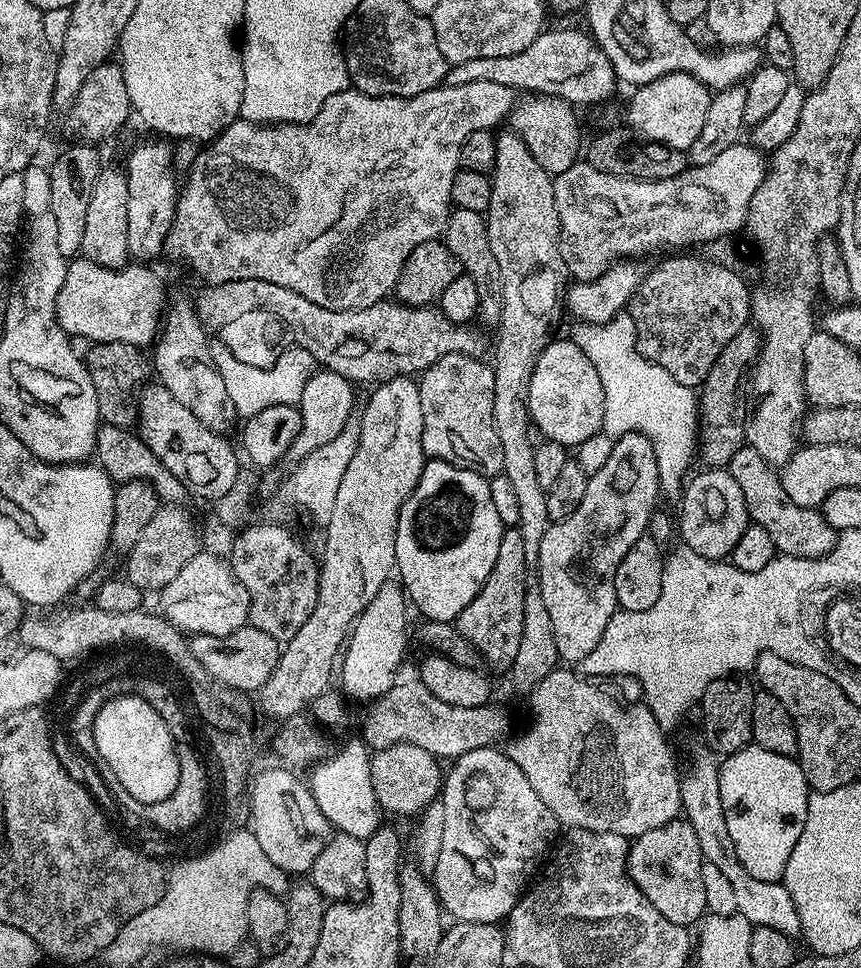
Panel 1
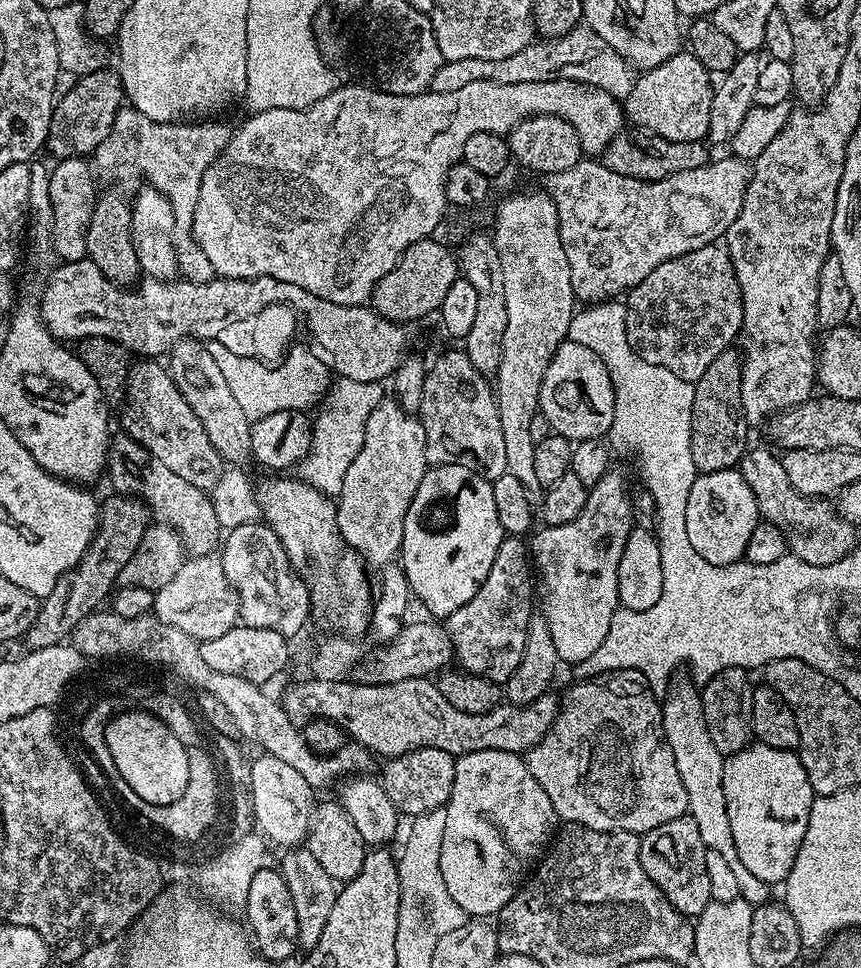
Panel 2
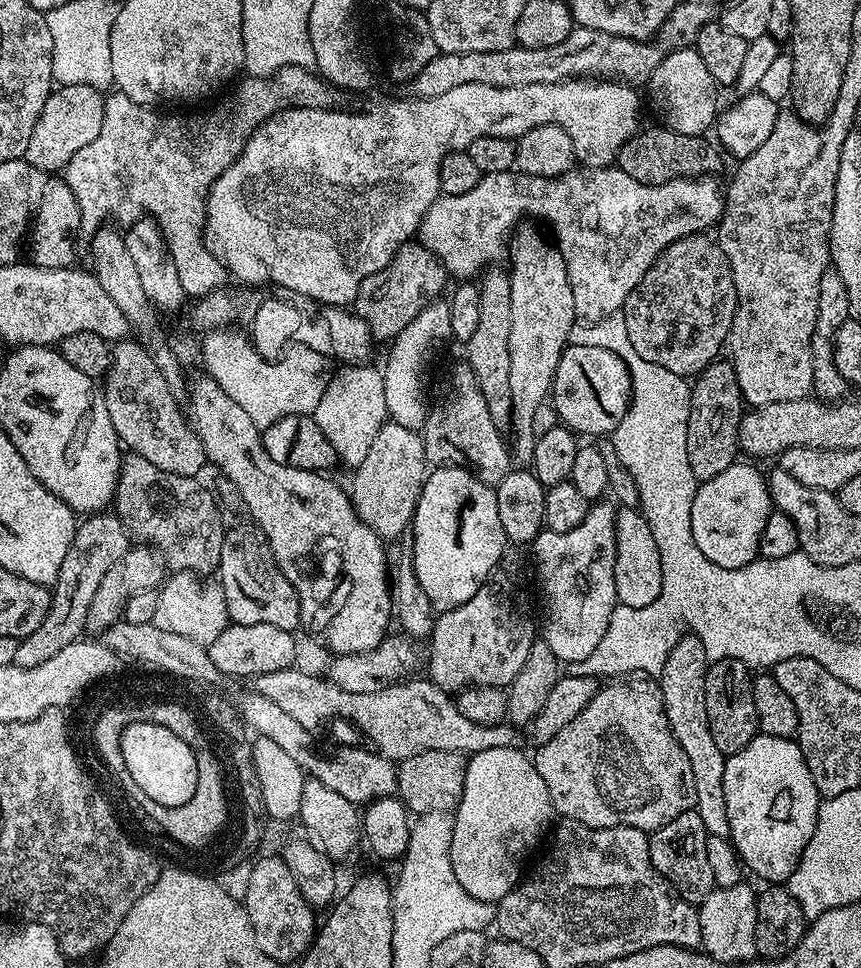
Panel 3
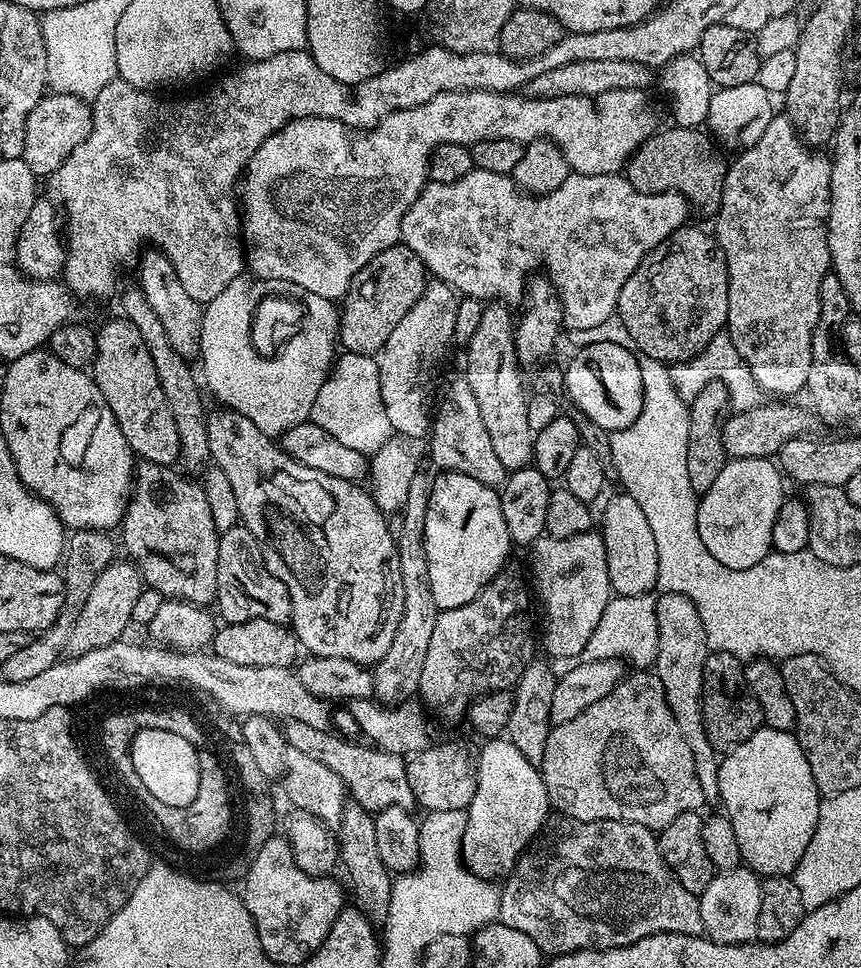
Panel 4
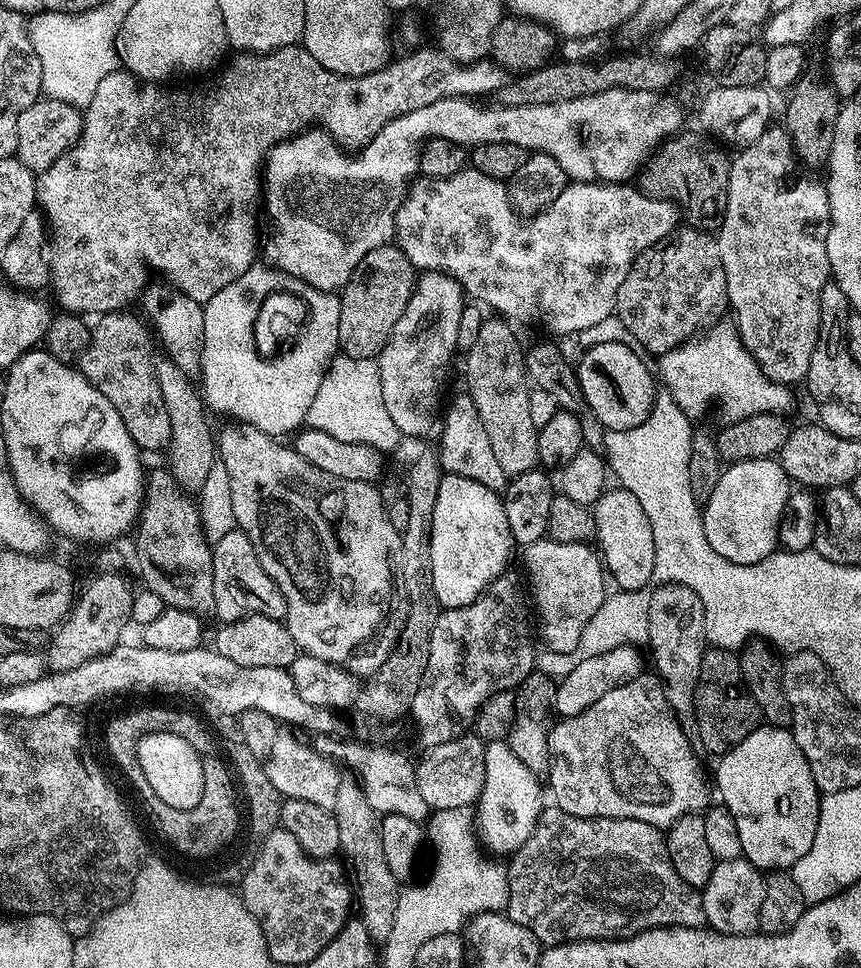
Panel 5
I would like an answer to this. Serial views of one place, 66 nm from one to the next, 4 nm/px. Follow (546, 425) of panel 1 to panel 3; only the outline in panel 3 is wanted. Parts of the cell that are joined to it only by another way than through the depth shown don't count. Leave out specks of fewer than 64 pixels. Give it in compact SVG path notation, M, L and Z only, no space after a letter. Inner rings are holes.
M572 342L565 347L552 379L550 393L552 409L556 412L557 421L563 427L570 428L577 434L585 432L588 438L596 438L592 436L607 437L622 422L631 402L632 376L628 372L628 365L622 362L622 358L616 352L606 350L602 346L594 346L590 342L584 342L584 344Z

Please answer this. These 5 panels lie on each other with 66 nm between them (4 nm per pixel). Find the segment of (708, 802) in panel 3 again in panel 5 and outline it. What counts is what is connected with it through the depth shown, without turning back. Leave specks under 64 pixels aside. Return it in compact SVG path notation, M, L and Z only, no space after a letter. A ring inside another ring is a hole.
M668 582L648 600L646 640L652 643L652 660L656 663L655 675L664 683L664 693L676 717L685 726L695 725L696 684L700 681L700 667L706 651L704 635L704 611L702 602L694 590L683 584Z

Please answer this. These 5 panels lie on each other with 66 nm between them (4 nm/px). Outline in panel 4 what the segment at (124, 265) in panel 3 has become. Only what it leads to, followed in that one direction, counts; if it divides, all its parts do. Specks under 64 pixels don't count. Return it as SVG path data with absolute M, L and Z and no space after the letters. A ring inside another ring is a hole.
M132 286L119 293L120 308L123 319L128 320L134 326L138 326L138 332L142 334L142 340L146 342L146 350L150 350L150 358L154 358L154 370L158 370L158 382L162 382L162 394L166 394L166 402L170 402L170 414L174 414L174 426L178 426L178 438L180 439L179 463L185 469L200 468L210 460L210 442L208 441L208 412L204 408L204 400L200 397L202 384L192 373L192 368L185 357L180 356L174 346L170 346L170 338L166 338L166 328L162 326L162 320L154 310L150 310L150 302L146 302L144 292L138 286Z

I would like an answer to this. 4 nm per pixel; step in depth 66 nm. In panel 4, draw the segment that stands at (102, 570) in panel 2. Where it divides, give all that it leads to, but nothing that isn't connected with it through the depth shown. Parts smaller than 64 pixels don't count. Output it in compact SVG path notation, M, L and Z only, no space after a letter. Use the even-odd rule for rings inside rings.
M81 528L73 531L66 540L66 551L62 557L62 575L64 577L64 609L60 611L60 617L56 619L45 631L39 633L38 638L33 639L22 650L10 654L10 658L2 661L3 679L12 682L26 682L29 678L35 678L38 674L50 670L50 666L58 663L62 649L65 647L70 630L78 618L78 610L82 602L86 602L86 594L90 594L90 586L94 586L94 578L106 570L108 564L113 563L117 555L116 548L107 531L94 528Z

